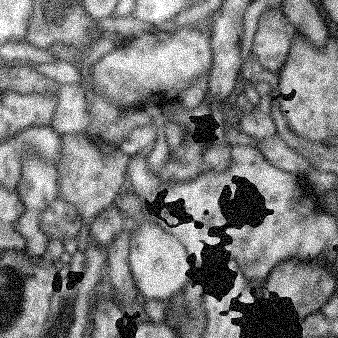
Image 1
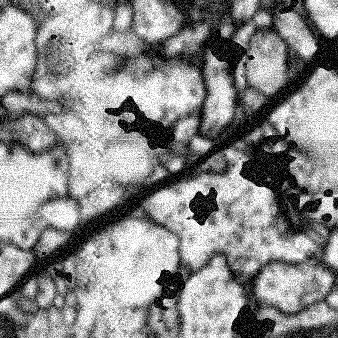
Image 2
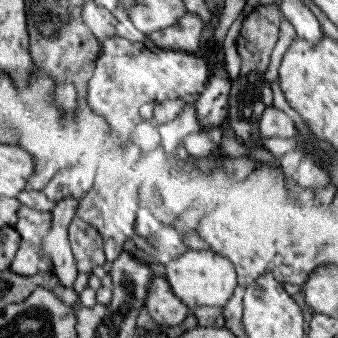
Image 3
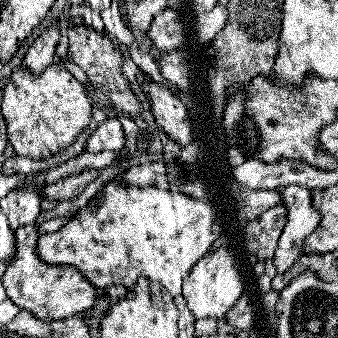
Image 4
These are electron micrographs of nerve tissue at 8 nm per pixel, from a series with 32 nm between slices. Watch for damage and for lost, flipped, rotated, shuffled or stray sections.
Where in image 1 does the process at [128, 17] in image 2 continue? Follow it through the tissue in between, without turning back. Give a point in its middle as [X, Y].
[127, 4]

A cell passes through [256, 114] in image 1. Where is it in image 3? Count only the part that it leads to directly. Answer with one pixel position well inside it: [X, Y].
[274, 122]

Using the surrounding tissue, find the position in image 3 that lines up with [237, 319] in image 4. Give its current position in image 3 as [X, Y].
[178, 319]

